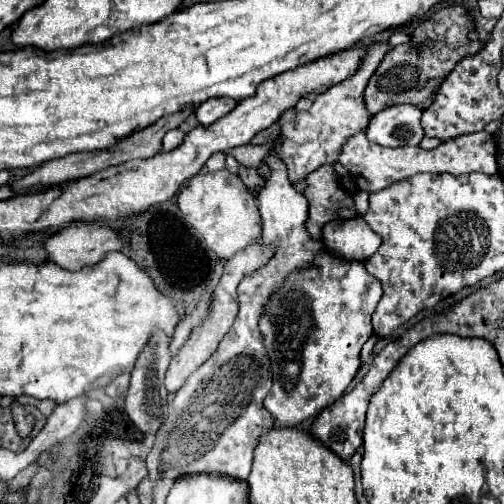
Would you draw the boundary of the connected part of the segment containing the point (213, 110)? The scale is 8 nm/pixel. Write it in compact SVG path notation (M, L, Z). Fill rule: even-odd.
M211 98L211 100L203 102L203 104L195 110L195 116L197 116L199 124L209 126L209 124L213 124L215 120L223 118L225 114L229 114L235 106L237 106L237 102L235 102L233 98Z

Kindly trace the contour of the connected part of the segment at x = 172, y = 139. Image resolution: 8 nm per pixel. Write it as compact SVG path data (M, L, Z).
M179 128L169 130L169 132L165 134L165 138L163 138L163 150L165 150L165 152L175 150L175 148L183 142L183 138L185 138L185 134L183 134Z

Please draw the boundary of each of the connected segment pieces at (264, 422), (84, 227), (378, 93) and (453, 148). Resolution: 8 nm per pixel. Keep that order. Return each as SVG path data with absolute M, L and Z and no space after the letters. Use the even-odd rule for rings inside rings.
M267 156L265 162L271 166L271 172L267 174L267 184L257 192L257 204L263 220L263 244L277 244L277 252L267 266L243 278L239 284L239 314L233 328L227 332L217 352L187 378L171 400L169 416L157 430L153 450L147 456L151 480L159 476L175 480L175 476L197 472L217 472L245 480L251 472L253 450L259 436L275 424L263 406L271 390L271 360L267 352L263 352L263 340L257 330L259 314L287 274L297 268L307 268L323 250L323 242L307 236L307 200L291 186L283 162L277 156ZM223 430L231 432L231 436L223 436Z
M77 222L47 240L49 260L67 270L97 264L111 250L123 250L123 240L105 222Z
M453 4L437 8L433 16L423 20L411 32L409 44L399 44L391 48L381 60L379 68L375 70L365 88L365 104L369 114L377 114L393 104L413 104L429 108L431 102L435 100L435 94L439 92L439 86L443 84L447 74L455 68L455 64L485 48L485 42L469 40L471 30L475 30L475 20L465 6Z
M365 130L349 136L345 144L341 146L341 154L337 162L347 168L347 172L353 176L355 184L361 190L377 192L383 190L399 180L405 180L409 176L431 172L431 174L469 174L469 172L483 172L483 174L497 174L497 148L495 140L487 132L475 132L467 136L457 136L455 140L447 140L439 144L433 150L423 150L419 146L403 146L403 148L383 148L375 142L369 142L365 136Z

